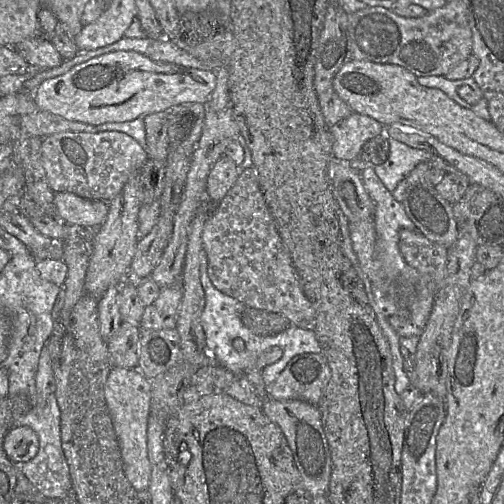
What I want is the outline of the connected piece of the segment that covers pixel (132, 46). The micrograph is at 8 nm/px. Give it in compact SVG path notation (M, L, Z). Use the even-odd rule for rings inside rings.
M123 36L118 41L105 47L95 50L78 51L73 60L64 60L62 67L51 68L50 73L54 77L68 72L72 67L87 62L88 60L114 51L135 51L148 56L154 61L176 64L182 67L195 68L201 70L211 70L211 68L192 56L186 50L178 48L174 42L166 38L127 38Z

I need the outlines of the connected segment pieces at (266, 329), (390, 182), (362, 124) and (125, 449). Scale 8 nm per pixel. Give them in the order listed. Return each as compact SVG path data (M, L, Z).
M253 307L245 308L241 320L247 329L259 336L276 335L291 325L290 321L281 314Z
M389 137L388 159L381 165L372 166L389 191L393 191L420 162L430 162L431 155L423 149L408 146Z
M357 112L333 125L333 159L352 162L359 158L363 145L370 139L384 134L385 126L376 119Z
M113 367L105 385L105 399L119 441L124 473L136 491L147 490L151 478L147 445L151 381L139 369Z

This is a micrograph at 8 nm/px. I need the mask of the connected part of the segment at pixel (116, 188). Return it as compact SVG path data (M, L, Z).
M59 132L42 139L41 161L50 188L56 192L74 193L84 199L110 202L123 189L130 176L139 172L146 164L148 155L136 140L129 135L117 132Z

